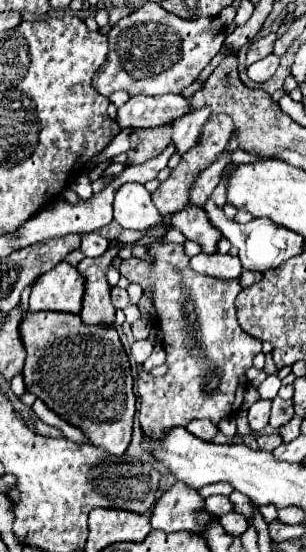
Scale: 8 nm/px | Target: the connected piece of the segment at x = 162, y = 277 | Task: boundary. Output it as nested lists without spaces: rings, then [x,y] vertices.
[[[164,251],[156,257],[154,265],[150,261],[142,261],[130,257],[122,261],[120,275],[128,281],[138,283],[144,291],[150,293],[152,305],[156,309],[154,323],[164,333],[164,351],[166,351],[166,365],[168,373],[159,377],[151,377],[147,372],[140,374],[137,384],[140,393],[140,425],[145,435],[152,439],[160,439],[164,432],[180,426],[186,427],[192,419],[210,419],[218,425],[218,421],[226,415],[232,415],[240,409],[244,391],[248,385],[246,369],[252,367],[254,355],[262,351],[262,343],[248,333],[244,333],[236,319],[234,299],[242,291],[238,279],[222,281],[214,277],[206,277],[196,273],[190,267],[190,257],[184,251]]]

